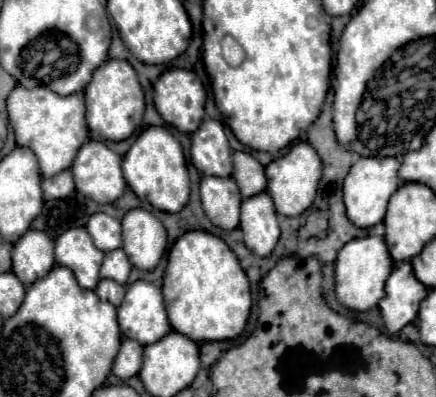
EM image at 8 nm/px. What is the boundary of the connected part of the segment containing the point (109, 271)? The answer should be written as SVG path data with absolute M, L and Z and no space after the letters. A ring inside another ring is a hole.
M112 250L108 254L104 254L104 262L100 268L100 278L110 278L114 282L126 284L128 276L130 276L132 264L128 262L128 256L124 254L124 250Z

